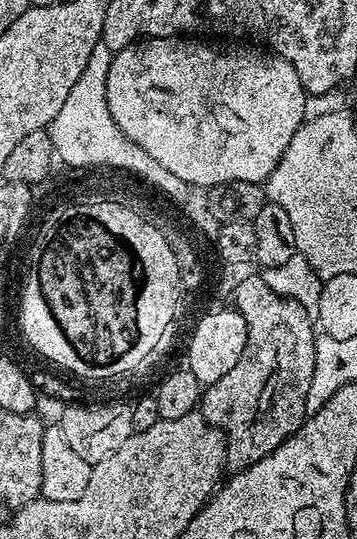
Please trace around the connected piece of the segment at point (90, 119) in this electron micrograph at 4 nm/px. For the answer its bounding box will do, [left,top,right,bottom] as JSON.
[47,73,181,198]

